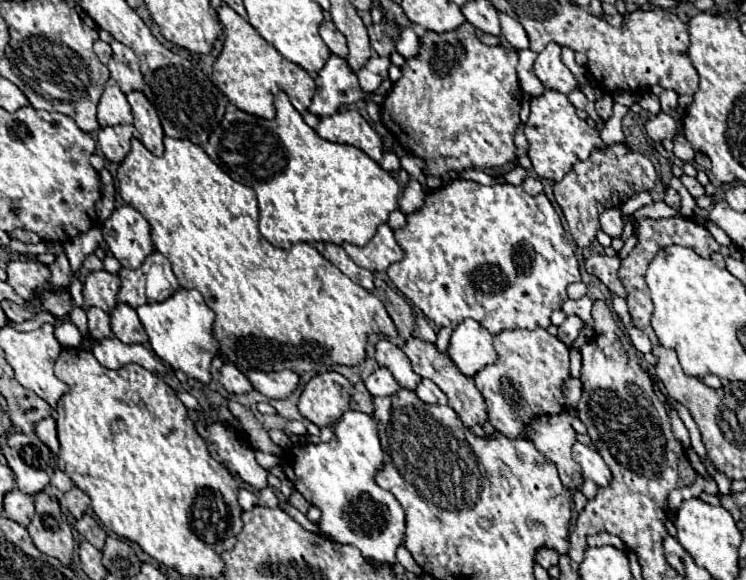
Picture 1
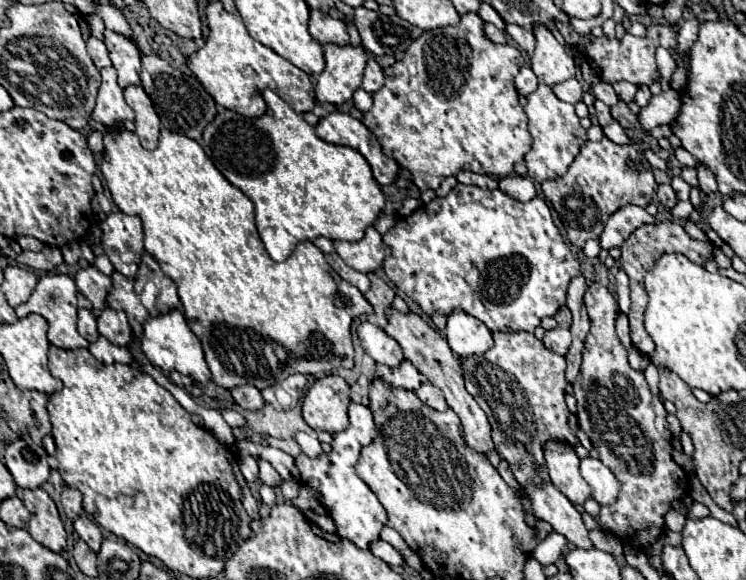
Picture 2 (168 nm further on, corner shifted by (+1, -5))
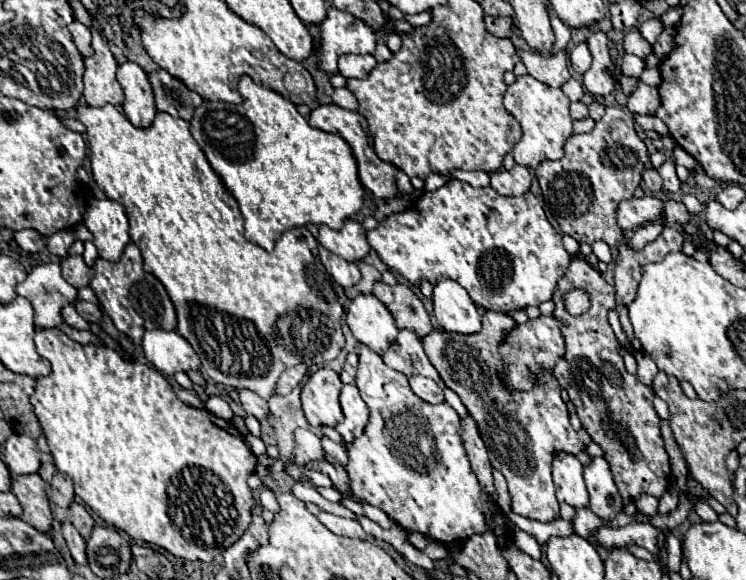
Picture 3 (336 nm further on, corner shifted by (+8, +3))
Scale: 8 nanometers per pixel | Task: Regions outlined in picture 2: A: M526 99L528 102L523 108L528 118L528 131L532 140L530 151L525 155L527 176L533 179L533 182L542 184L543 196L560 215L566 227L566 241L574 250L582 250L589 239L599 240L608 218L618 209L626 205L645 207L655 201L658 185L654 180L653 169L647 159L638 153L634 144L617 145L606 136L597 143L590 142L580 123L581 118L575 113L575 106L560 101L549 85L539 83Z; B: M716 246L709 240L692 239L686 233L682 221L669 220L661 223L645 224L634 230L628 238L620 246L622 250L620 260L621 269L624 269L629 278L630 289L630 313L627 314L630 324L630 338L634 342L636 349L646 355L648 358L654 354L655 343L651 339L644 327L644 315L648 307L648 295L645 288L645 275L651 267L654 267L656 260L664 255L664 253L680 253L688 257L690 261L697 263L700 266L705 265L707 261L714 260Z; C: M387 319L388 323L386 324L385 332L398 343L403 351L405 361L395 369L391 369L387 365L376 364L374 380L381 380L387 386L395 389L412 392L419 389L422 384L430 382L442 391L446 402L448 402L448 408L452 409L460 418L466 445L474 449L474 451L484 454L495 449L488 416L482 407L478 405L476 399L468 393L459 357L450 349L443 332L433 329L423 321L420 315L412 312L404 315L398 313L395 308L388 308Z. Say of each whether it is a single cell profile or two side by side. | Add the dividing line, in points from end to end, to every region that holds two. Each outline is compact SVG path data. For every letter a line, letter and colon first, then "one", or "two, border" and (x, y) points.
A: two, border (588, 140), (579, 149), (563, 174), (557, 178), (544, 180), (541, 183)
B: one
C: two, border (405, 360), (417, 370), (428, 381)

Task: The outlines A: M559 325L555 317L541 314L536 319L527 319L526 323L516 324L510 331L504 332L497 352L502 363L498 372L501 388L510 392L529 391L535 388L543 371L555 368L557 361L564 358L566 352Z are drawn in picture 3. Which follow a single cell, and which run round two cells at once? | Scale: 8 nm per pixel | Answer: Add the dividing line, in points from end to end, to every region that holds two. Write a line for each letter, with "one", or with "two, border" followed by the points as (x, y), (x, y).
A: one

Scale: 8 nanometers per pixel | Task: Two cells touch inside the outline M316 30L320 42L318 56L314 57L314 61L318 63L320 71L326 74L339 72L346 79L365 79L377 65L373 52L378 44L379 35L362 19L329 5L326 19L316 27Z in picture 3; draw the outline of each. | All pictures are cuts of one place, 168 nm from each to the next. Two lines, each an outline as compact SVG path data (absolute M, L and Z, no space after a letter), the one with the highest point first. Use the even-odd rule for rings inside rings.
M329 5L327 17L316 27L319 36L318 63L326 74L338 72L338 58L344 54L373 54L379 35L370 24L347 11Z
M344 54L338 58L338 72L346 79L365 79L375 65L373 54Z

